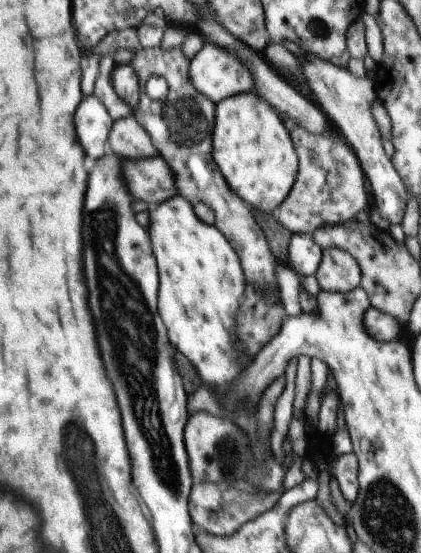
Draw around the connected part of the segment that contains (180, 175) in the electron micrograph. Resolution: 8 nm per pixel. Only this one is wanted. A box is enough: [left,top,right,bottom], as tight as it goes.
[129,47,279,293]

